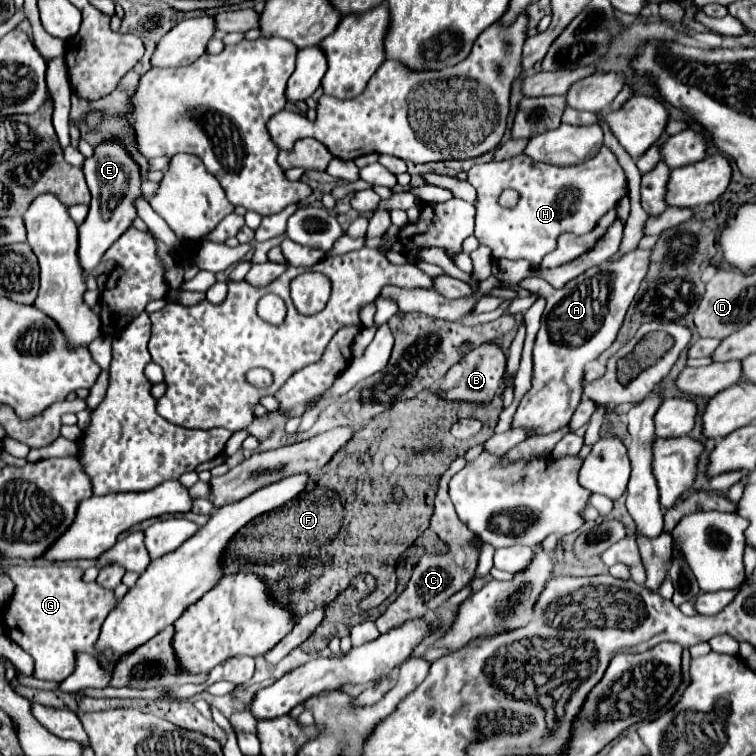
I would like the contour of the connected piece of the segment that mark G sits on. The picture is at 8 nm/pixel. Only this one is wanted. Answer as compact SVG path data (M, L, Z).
M66 564L48 566L8 566L6 574L16 582L16 592L4 610L4 630L20 644L36 662L34 678L62 682L74 670L74 656L78 652L94 654L94 642L108 612L114 608L114 592L96 586L96 582L82 582L82 570Z

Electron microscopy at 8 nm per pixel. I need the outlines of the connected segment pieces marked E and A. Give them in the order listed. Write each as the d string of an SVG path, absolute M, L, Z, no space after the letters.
M100 144L94 148L94 156L84 162L84 176L92 194L86 220L78 226L78 262L86 272L100 266L106 250L120 238L120 234L136 218L132 200L140 196L138 166L130 160L118 144Z
M632 250L620 262L602 264L598 268L586 270L582 276L568 282L568 286L564 286L562 290L552 288L548 282L544 282L542 278L536 278L536 276L524 278L522 282L518 282L520 288L532 288L536 294L546 296L548 304L544 308L542 326L540 326L540 332L538 332L536 344L534 344L534 380L532 380L532 388L520 400L518 410L514 414L514 420L512 420L512 428L532 430L532 434L528 434L528 438L532 438L532 436L546 436L546 434L556 432L556 430L570 424L570 418L572 418L576 406L580 404L584 364L596 360L614 342L614 338L616 338L616 334L622 326L624 314L626 314L632 298L636 296L642 278L646 276L648 264L650 264L650 250Z

